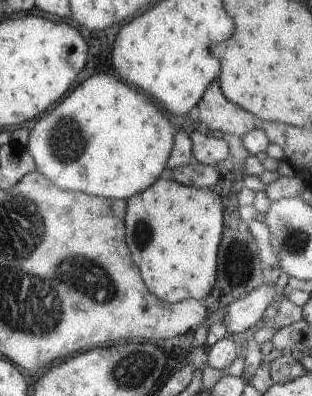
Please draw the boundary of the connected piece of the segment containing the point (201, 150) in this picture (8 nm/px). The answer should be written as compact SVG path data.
M193 130L190 138L194 158L200 164L215 166L219 161L225 161L231 157L226 137L215 137L211 134L200 133L199 130Z

